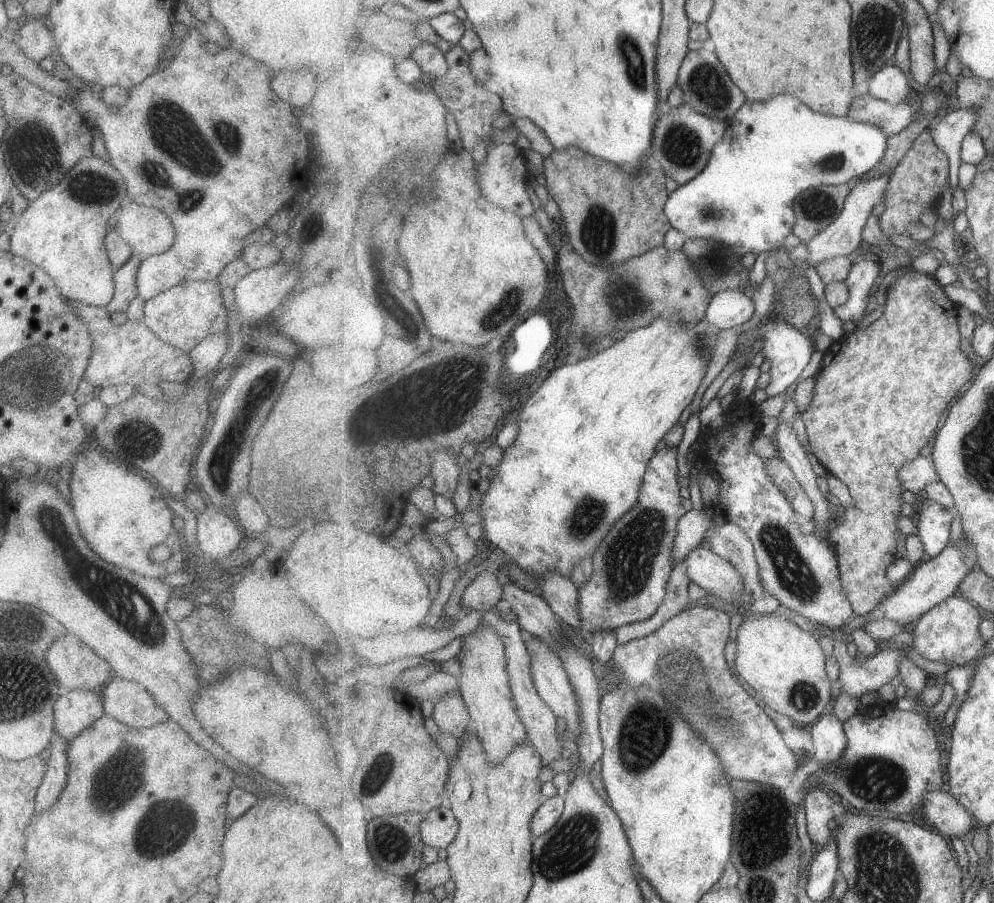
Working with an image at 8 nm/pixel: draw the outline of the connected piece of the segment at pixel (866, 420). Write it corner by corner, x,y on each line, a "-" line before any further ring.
905,268
902,278
887,288
883,316
864,329
845,333
821,360
813,398
803,412
808,442
815,456
829,473
841,480
854,496
856,505
841,515
830,538
840,562
842,585
854,606
855,615
869,614
897,589
888,573
897,556
897,518
901,512
902,487
898,474
921,450
929,445
942,428
948,411
961,396
978,370
961,350
960,304
949,300
944,286
934,276

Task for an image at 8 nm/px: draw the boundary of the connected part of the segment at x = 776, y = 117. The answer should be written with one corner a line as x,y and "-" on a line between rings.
793,96
747,102
727,126
727,132
714,148
706,169
670,194
666,213
672,228
683,232
687,238
707,239
729,246
739,259
749,252
757,256
783,246
798,222
794,209
796,199
821,185
842,185
853,178
861,180
881,162
889,138
877,125
858,123
848,117
817,114
807,103
803,104

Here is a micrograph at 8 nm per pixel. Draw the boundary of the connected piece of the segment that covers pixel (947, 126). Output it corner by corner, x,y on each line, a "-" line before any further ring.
955,106
943,118
936,120
930,126
935,142
950,158
953,187
957,187
959,184
959,166
963,164
963,160
961,160
963,140
972,130
977,117
978,114
975,109

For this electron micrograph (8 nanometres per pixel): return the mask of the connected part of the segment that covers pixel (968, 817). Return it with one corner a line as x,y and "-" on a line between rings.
950,792
925,793
918,812
945,836
961,837
975,825
972,814

